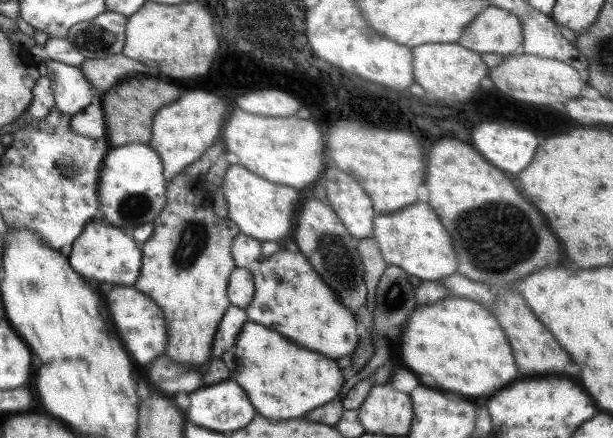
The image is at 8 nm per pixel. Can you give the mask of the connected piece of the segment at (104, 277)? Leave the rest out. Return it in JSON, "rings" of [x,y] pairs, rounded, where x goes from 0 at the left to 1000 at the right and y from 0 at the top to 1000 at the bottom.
{"rings":[[[152,500],[140,509],[127,541],[117,550],[108,578],[116,614],[140,642],[162,655],[171,651],[214,655],[219,651],[230,610],[232,568],[227,557],[194,521],[170,509],[166,500]]]}

